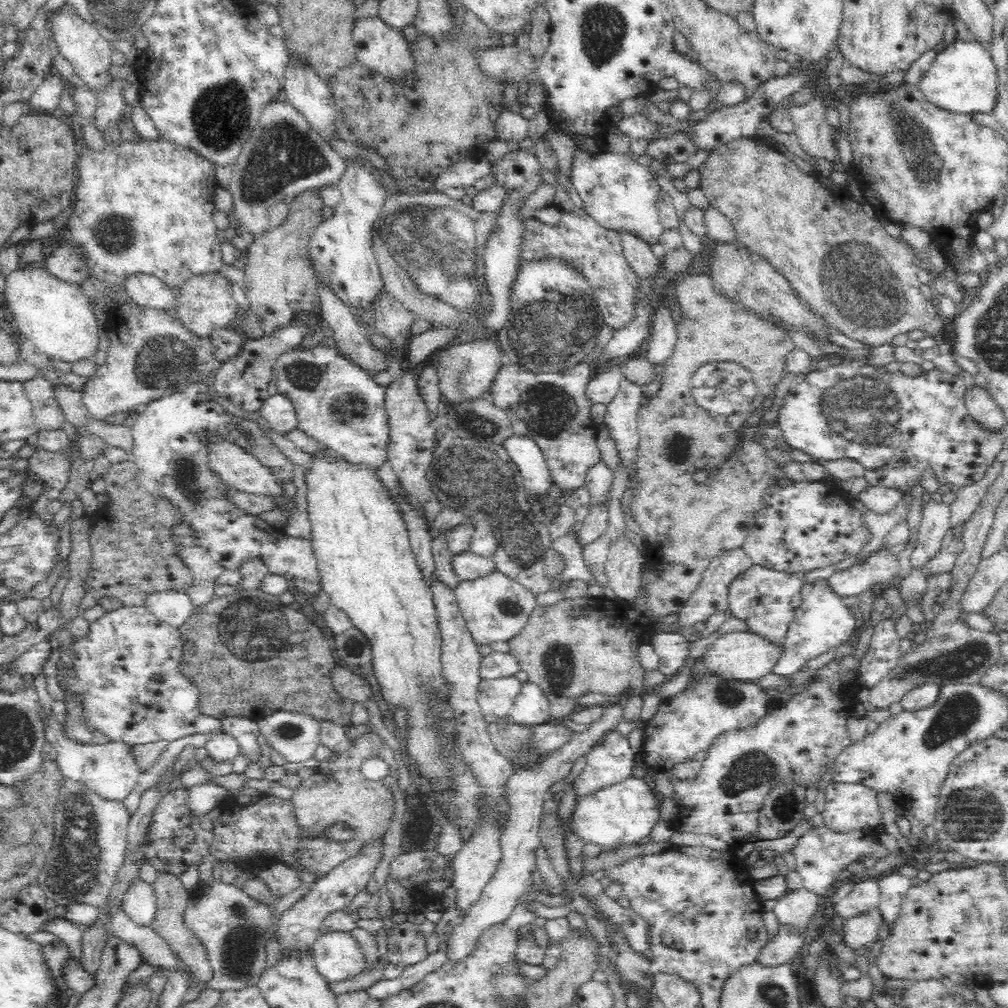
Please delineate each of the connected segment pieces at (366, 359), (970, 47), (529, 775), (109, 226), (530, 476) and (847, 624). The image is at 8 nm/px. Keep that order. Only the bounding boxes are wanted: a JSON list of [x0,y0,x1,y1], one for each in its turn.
[[317,287,388,378],[918,40,998,114],[441,696,626,960],[65,137,223,311],[502,434,552,501],[772,579,855,676]]

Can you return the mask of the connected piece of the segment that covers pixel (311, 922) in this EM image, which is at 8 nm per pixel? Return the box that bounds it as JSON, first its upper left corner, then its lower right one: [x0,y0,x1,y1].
[276,836,383,950]

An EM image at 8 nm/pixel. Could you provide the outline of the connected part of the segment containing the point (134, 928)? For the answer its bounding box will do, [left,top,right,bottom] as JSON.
[107,908,182,972]

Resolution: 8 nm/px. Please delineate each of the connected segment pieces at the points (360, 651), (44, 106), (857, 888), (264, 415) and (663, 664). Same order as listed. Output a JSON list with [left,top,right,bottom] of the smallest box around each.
[[334,625,372,667],[25,69,67,113],[835,877,880,919],[258,394,299,436],[651,633,690,676]]

